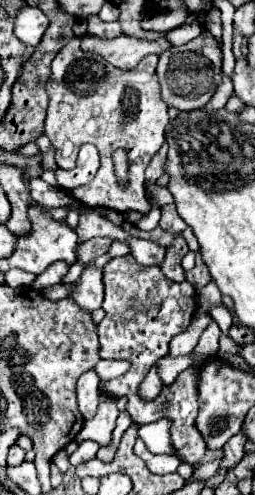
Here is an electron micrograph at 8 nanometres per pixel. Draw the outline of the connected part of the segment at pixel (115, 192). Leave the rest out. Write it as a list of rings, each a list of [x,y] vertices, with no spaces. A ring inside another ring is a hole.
[[[70,44],[64,46],[52,62],[52,74],[46,82],[46,92],[50,96],[48,118],[46,118],[46,136],[50,138],[50,142],[56,148],[58,166],[64,170],[72,170],[76,166],[76,154],[78,154],[80,146],[86,142],[94,144],[100,154],[100,168],[98,168],[94,180],[84,184],[82,188],[72,190],[74,198],[78,202],[86,204],[88,208],[104,208],[106,206],[108,210],[116,210],[122,214],[132,212],[132,210],[140,212],[140,214],[148,214],[152,208],[148,194],[146,194],[146,186],[144,186],[144,170],[150,164],[150,160],[154,158],[154,154],[162,148],[164,130],[166,130],[166,124],[170,122],[168,106],[162,100],[160,82],[156,78],[156,64],[158,64],[158,56],[148,56],[148,58],[142,58],[134,70],[118,70],[112,64],[104,62],[104,58],[100,58],[98,54],[82,52],[80,48],[72,48]],[[118,148],[126,150],[126,156],[128,156],[126,188],[120,188],[120,182],[114,174],[112,152]]]

